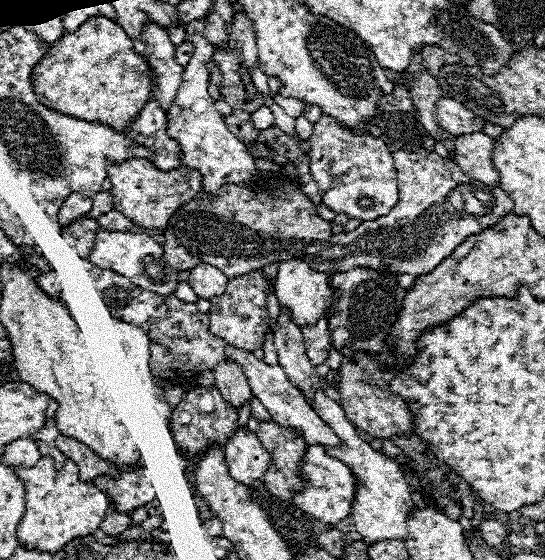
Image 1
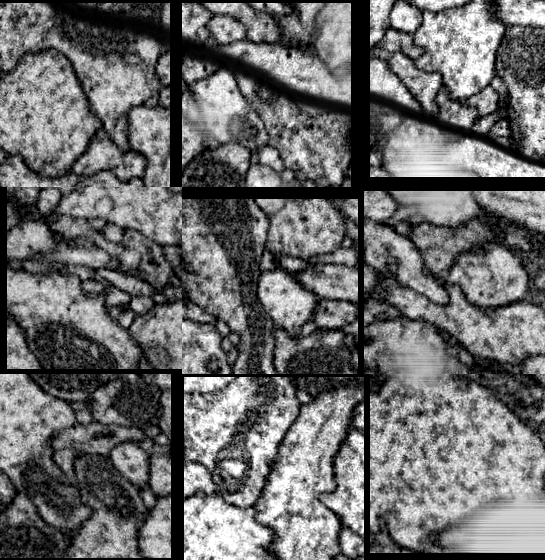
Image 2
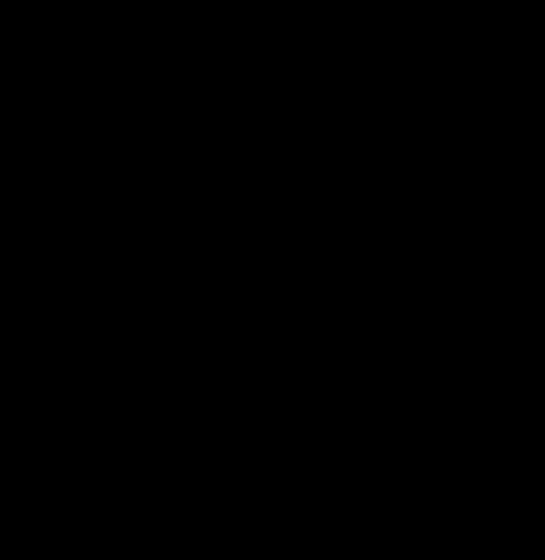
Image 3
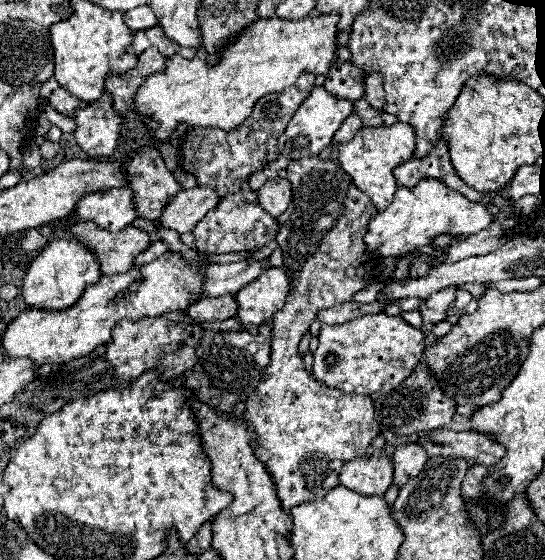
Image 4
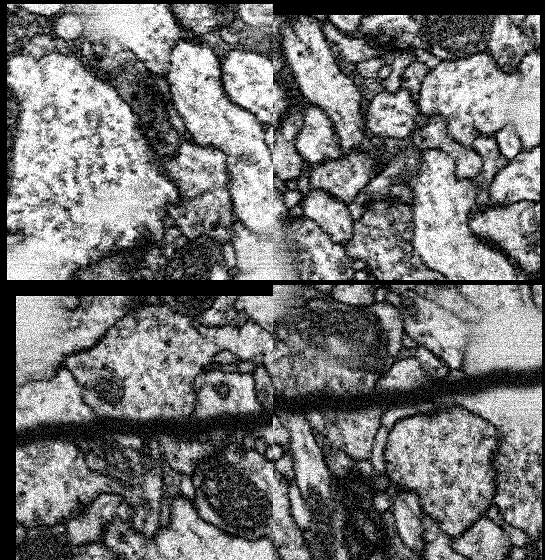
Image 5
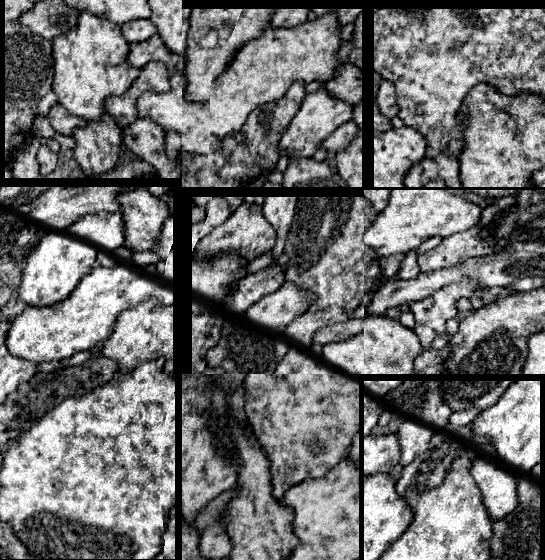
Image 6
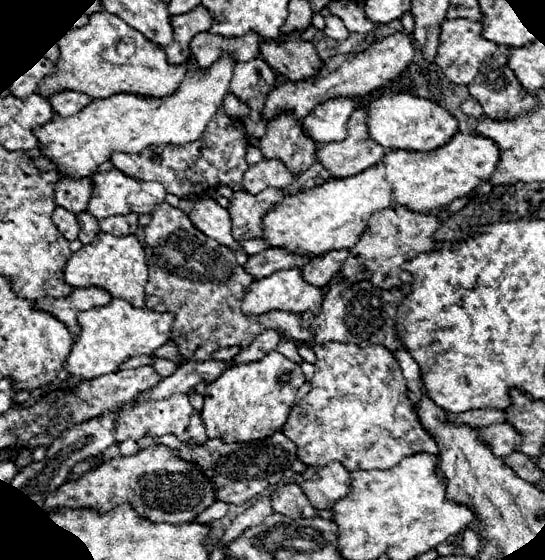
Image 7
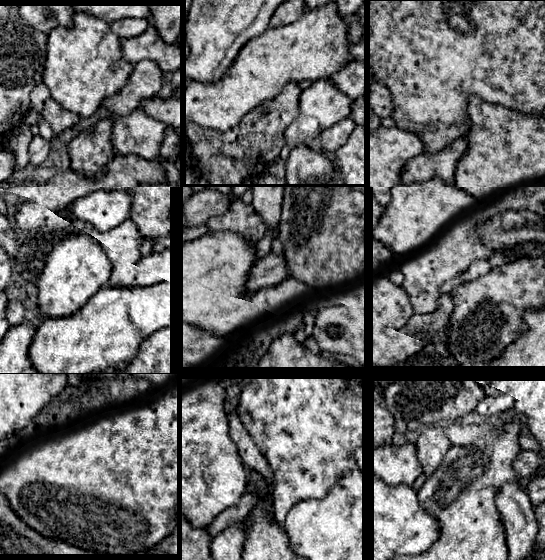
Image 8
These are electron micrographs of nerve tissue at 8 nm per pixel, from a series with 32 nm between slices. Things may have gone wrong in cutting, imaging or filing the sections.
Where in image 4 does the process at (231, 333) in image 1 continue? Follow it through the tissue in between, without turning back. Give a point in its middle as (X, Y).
(239, 224)

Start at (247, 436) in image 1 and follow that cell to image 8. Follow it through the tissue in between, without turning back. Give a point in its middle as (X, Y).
(104, 210)

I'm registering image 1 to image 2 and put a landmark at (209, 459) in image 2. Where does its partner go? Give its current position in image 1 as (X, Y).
(458, 178)

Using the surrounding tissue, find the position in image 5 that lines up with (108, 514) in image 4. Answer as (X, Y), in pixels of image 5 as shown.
(25, 164)

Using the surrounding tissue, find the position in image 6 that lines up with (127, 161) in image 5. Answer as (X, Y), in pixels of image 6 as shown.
(112, 412)

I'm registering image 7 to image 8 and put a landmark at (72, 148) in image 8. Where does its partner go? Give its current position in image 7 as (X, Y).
(310, 48)

